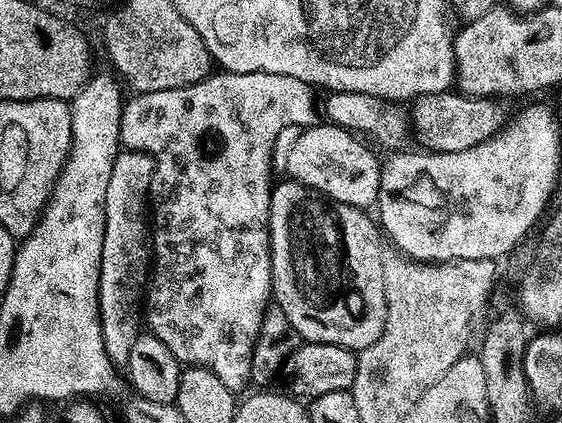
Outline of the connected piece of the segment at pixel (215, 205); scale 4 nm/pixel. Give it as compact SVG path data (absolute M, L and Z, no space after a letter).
M214 72L201 82L173 90L138 93L131 96L125 109L120 110L121 144L127 149L137 149L153 160L153 174L148 200L151 202L151 272L147 278L147 288L143 293L143 321L148 332L153 333L175 355L182 366L202 365L209 369L223 384L234 391L240 391L251 381L251 355L259 327L263 323L265 310L270 308L273 295L273 276L271 275L271 251L269 250L269 204L273 195L273 148L277 136L288 125L308 127L314 124L313 117L314 86L291 75L271 75L270 73L227 73Z

